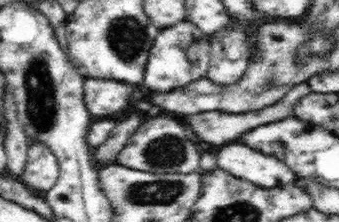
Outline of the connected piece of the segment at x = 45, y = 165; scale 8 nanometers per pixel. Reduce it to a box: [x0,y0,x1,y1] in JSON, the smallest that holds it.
[20,142,59,193]

